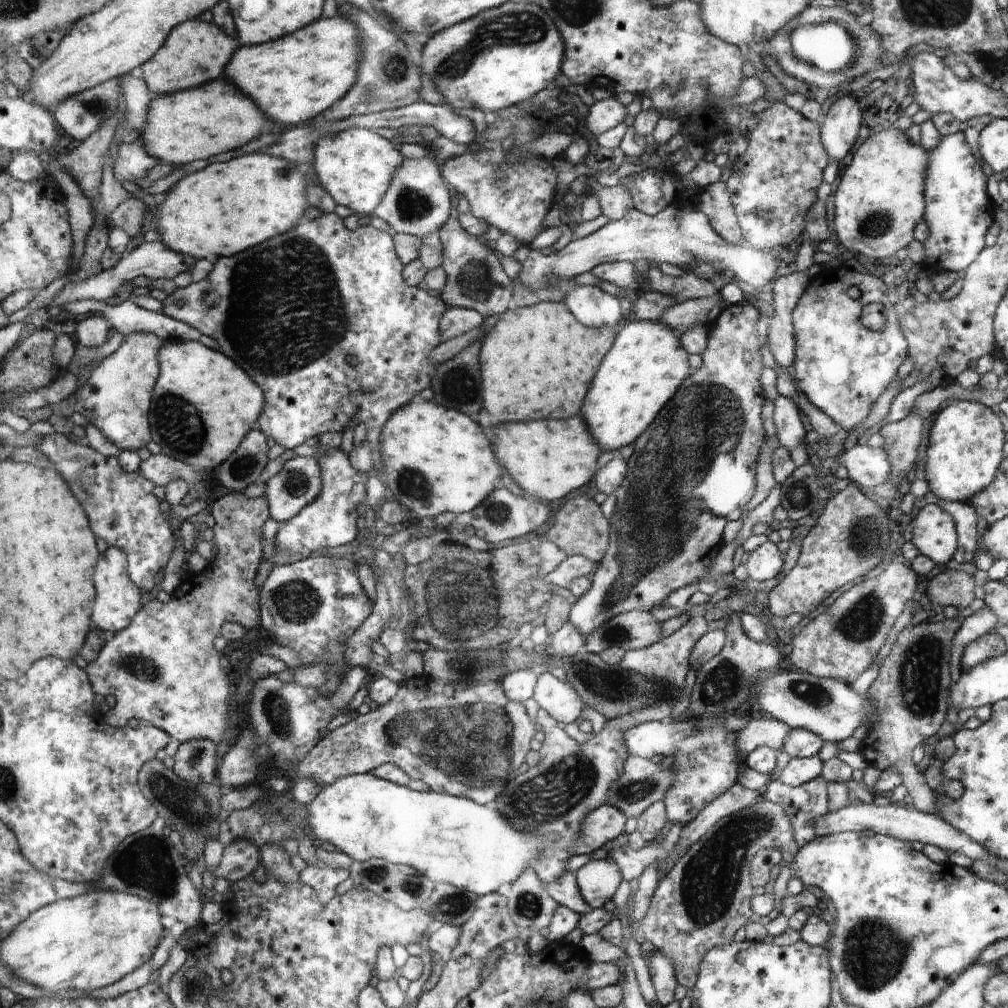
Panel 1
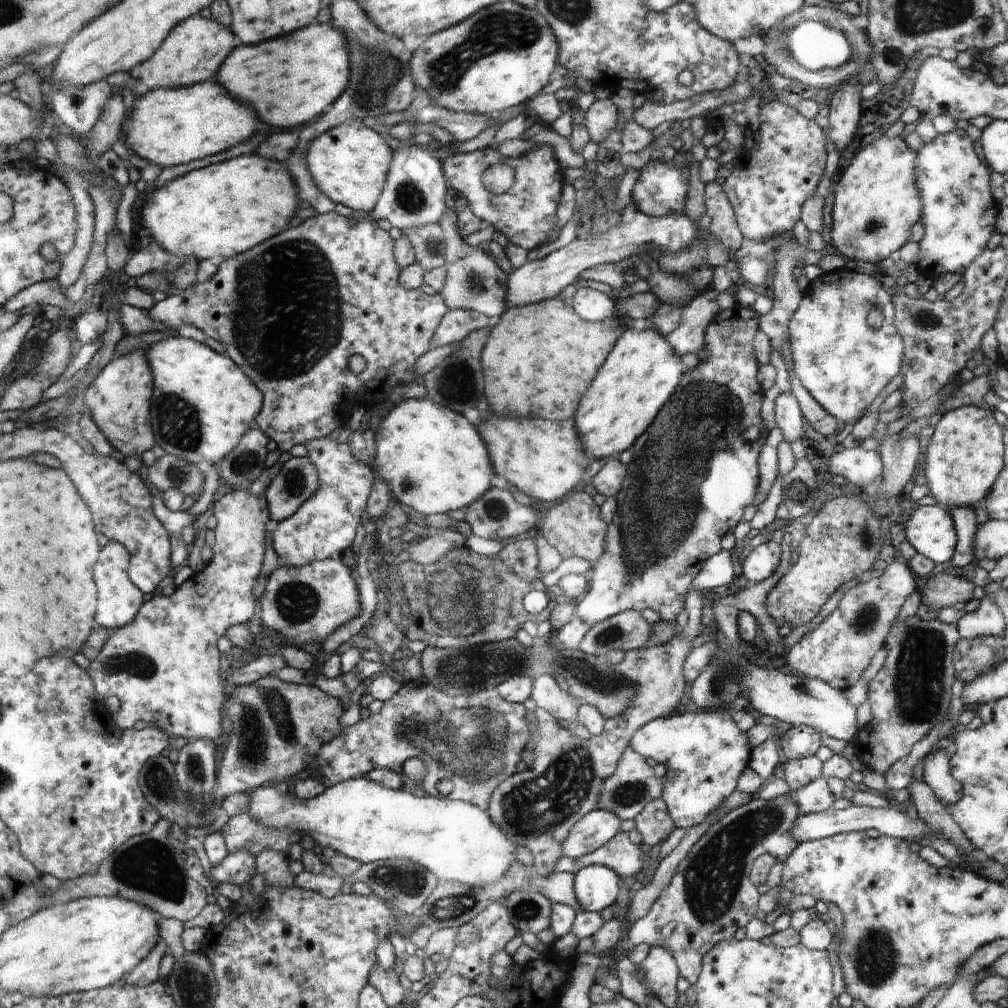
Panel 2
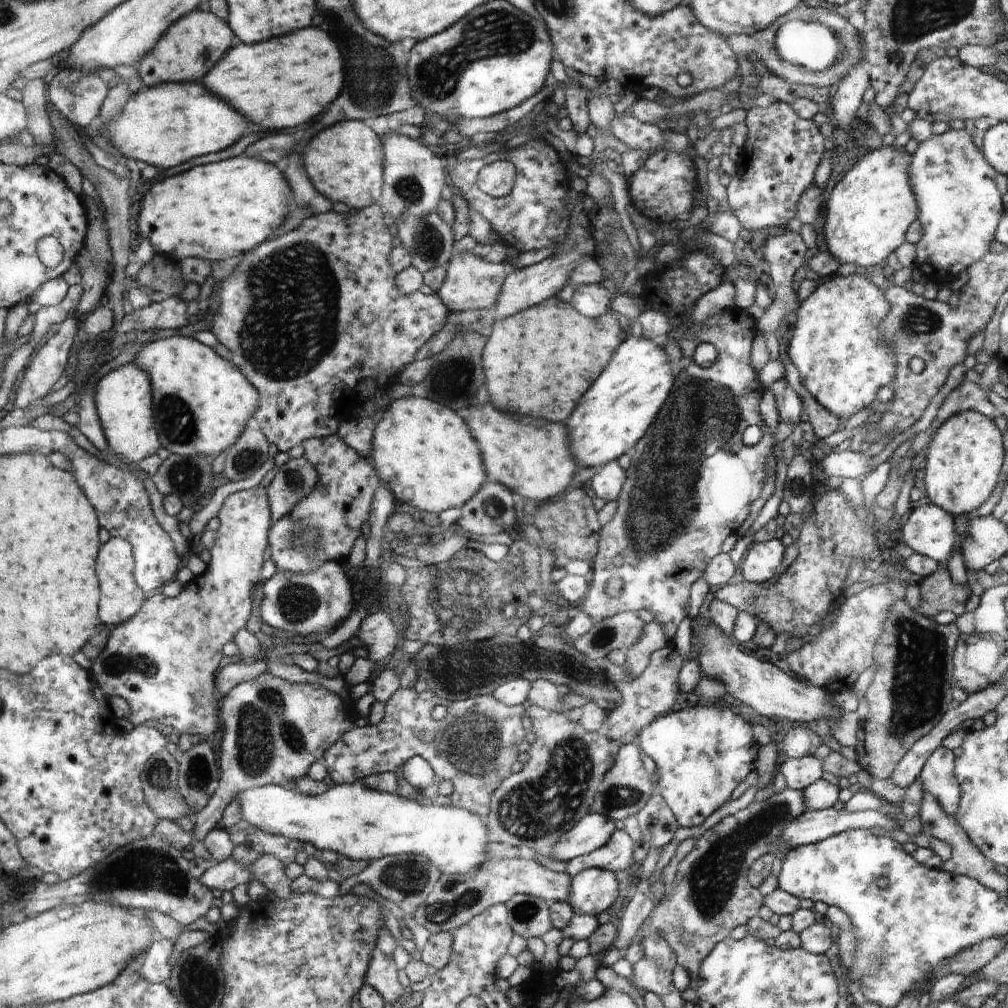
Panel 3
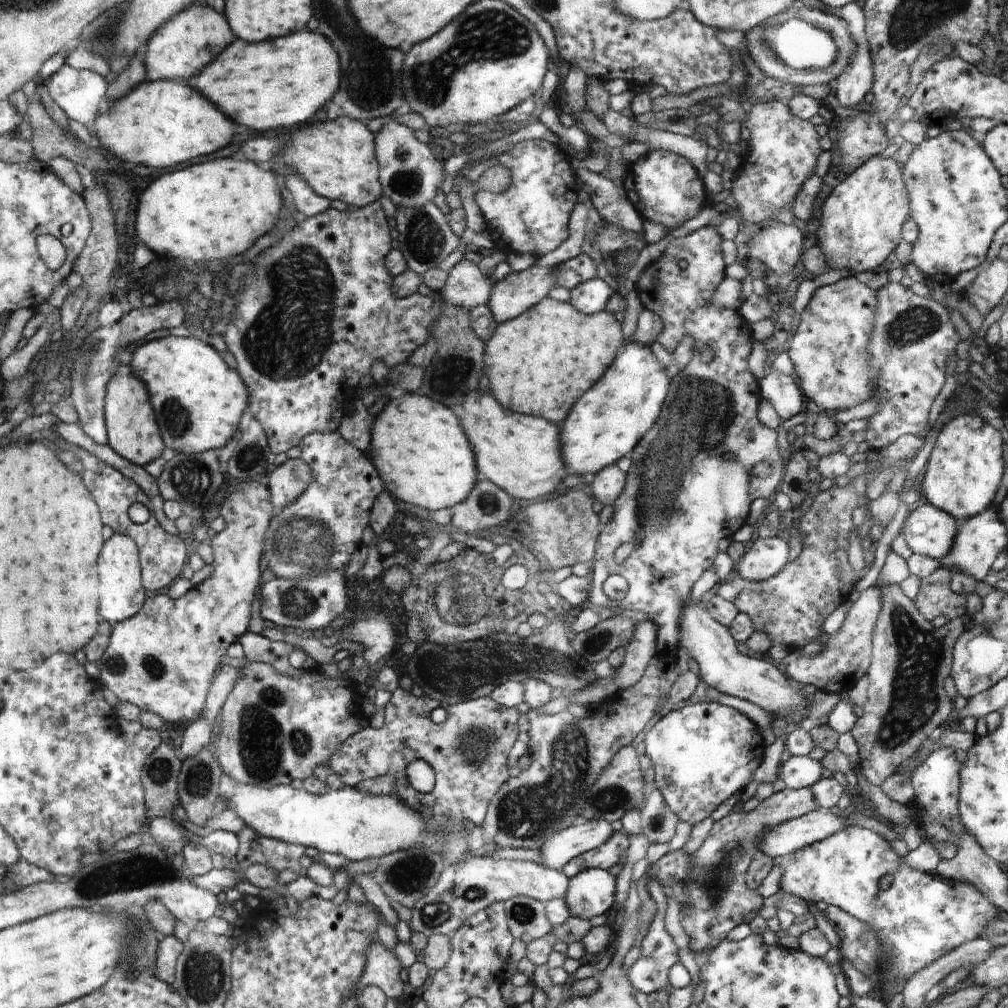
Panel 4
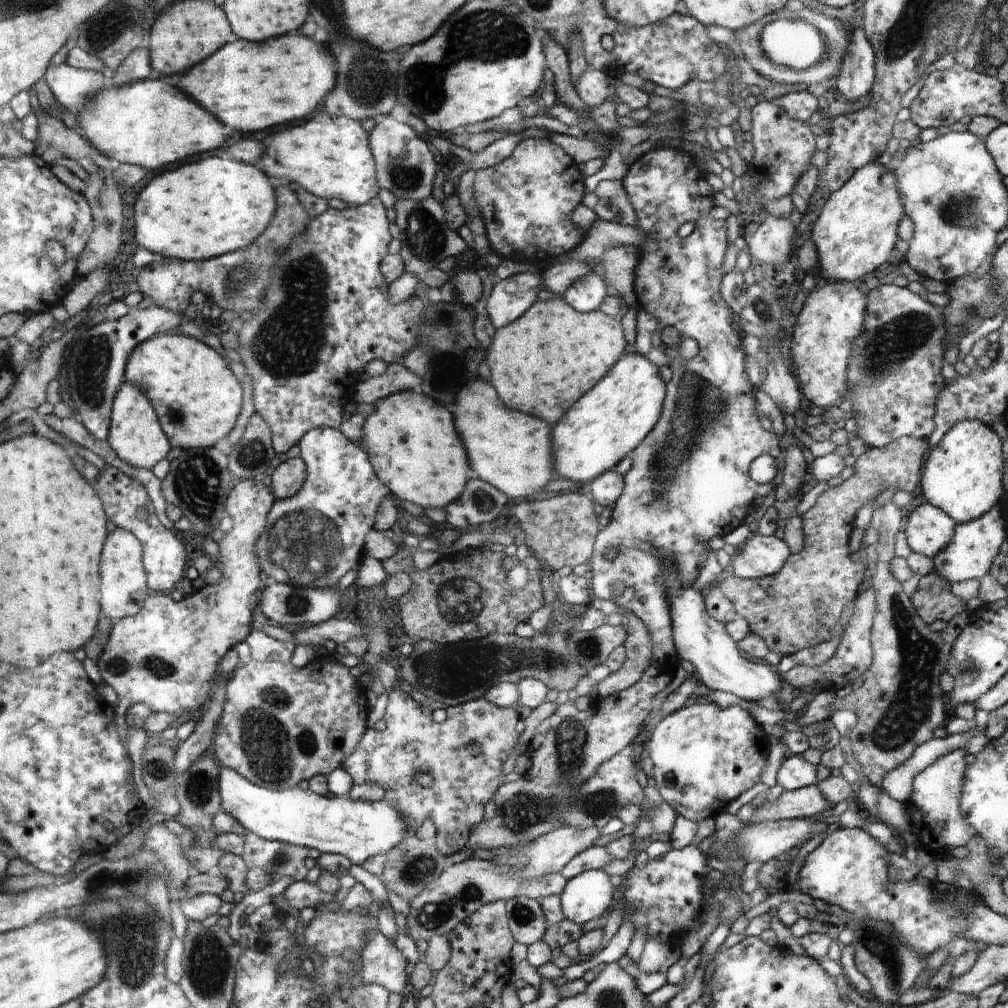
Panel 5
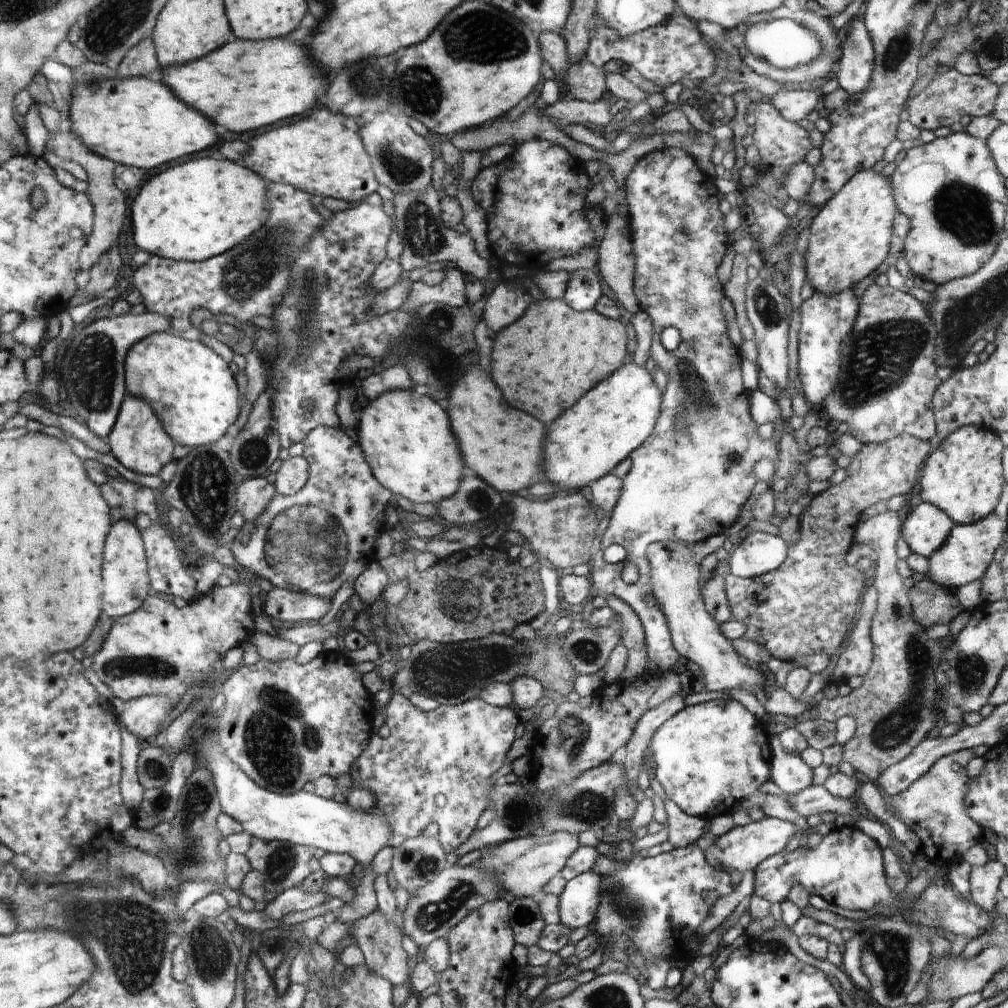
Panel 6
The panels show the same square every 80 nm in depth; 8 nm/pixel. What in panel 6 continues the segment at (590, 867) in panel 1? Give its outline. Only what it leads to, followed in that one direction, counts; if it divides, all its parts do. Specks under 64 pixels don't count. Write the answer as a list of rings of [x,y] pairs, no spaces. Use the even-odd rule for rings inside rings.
[[[588,872],[568,879],[559,895],[560,923],[572,929],[588,926],[603,898],[600,874]]]

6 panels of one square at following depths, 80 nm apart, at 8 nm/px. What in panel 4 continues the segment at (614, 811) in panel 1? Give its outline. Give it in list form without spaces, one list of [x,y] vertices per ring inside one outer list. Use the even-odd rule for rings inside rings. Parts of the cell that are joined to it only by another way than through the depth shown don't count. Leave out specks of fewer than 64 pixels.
[[[603,819],[579,821],[569,829],[554,834],[540,848],[543,866],[561,872],[575,857],[600,849],[611,838],[612,824]]]

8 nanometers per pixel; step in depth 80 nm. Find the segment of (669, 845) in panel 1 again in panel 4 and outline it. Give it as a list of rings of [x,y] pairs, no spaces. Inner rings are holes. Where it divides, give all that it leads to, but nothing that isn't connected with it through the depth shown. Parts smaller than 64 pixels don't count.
[[[614,831],[613,836],[600,849],[580,854],[567,864],[561,871],[566,877],[572,878],[587,869],[610,870],[618,869],[618,864],[626,861],[626,852],[630,846],[630,836],[622,831]]]

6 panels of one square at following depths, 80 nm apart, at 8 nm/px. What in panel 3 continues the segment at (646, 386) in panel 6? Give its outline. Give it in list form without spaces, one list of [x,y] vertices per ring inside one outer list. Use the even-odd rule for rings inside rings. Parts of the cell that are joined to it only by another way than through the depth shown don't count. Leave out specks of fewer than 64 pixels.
[[[626,336],[626,346],[618,350],[618,358],[610,362],[610,370],[602,374],[602,382],[578,402],[574,418],[570,418],[570,450],[578,468],[598,467],[632,450],[656,420],[660,408],[670,396],[674,376],[666,350],[644,336]]]

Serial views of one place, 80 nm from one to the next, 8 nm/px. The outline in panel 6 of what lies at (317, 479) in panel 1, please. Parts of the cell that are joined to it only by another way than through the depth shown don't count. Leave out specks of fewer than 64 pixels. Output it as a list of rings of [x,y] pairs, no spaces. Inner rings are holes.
[[[294,453],[291,458],[284,460],[276,472],[277,492],[280,496],[299,493],[309,481],[309,462],[299,453]]]

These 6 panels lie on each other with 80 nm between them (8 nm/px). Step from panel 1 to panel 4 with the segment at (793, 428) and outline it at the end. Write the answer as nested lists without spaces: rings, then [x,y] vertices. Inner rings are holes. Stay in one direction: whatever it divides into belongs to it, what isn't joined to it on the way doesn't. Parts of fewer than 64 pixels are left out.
[[[774,370],[759,381],[759,386],[763,398],[772,403],[780,420],[787,421],[803,411],[805,397],[791,376]]]

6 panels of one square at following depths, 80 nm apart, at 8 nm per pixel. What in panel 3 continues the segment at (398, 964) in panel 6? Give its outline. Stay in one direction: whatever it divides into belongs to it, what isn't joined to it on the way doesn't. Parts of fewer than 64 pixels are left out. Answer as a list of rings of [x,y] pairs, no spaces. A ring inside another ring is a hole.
[[[376,948],[373,952],[365,983],[380,992],[386,1002],[393,1005],[396,1002],[403,1001],[406,997],[397,972],[393,958],[384,958],[382,952]]]

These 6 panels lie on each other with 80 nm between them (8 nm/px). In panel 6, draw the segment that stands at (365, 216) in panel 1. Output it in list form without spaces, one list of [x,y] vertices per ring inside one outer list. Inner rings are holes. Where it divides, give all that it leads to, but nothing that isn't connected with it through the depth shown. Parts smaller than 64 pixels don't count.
[[[320,108],[308,118],[278,126],[250,139],[247,144],[248,152],[241,164],[256,171],[266,182],[288,184],[317,200],[331,197],[355,206],[378,190],[369,152],[354,117]]]

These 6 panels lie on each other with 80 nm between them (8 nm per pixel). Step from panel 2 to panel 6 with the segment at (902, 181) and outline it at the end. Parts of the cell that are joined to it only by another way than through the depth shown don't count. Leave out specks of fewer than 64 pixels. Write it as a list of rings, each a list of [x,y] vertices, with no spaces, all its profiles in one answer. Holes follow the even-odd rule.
[[[872,169],[860,170],[846,182],[845,186],[829,202],[824,204],[814,218],[809,229],[809,244],[806,250],[806,281],[814,291],[822,292],[826,296],[838,294],[846,288],[852,288],[862,279],[876,270],[887,258],[893,234],[894,216],[898,214],[896,202],[892,195],[890,178],[882,172]]]

